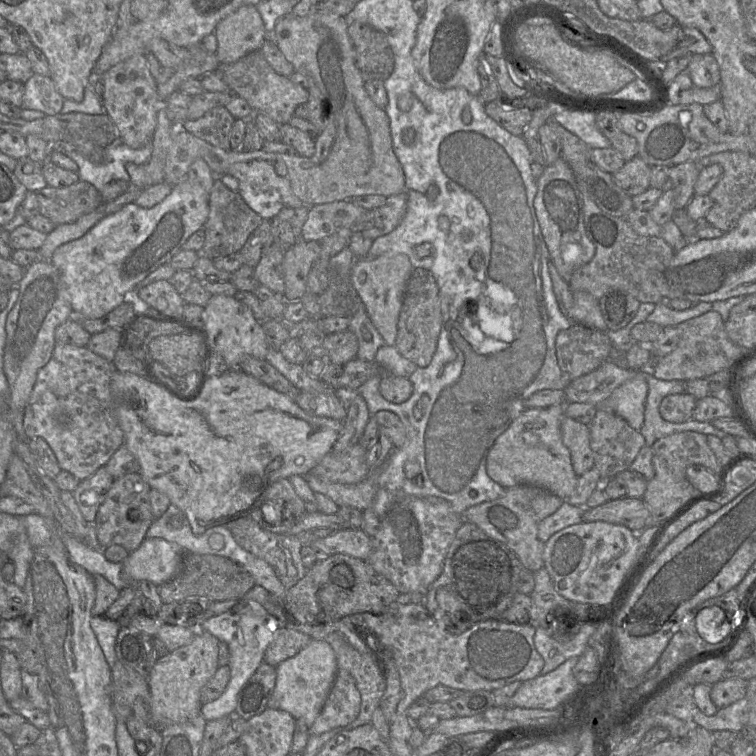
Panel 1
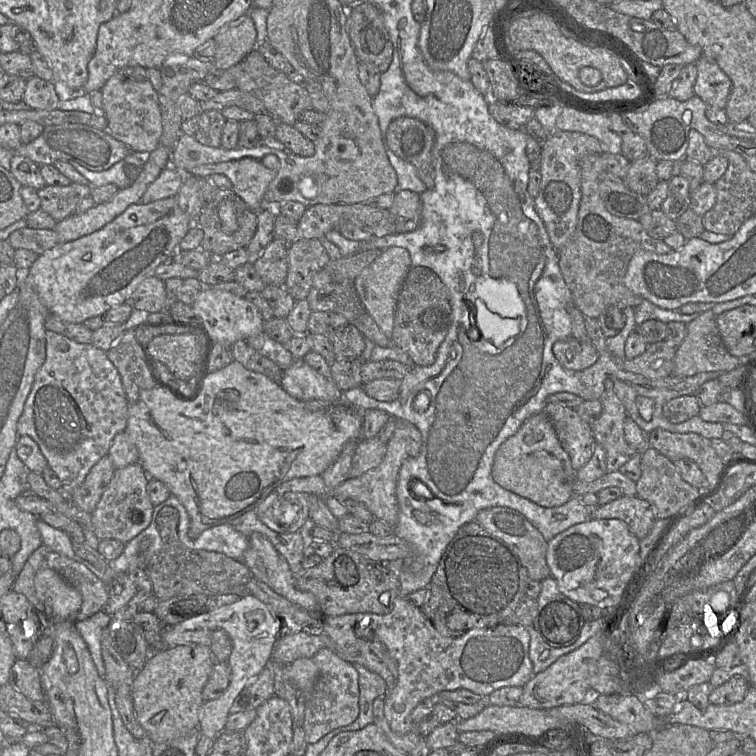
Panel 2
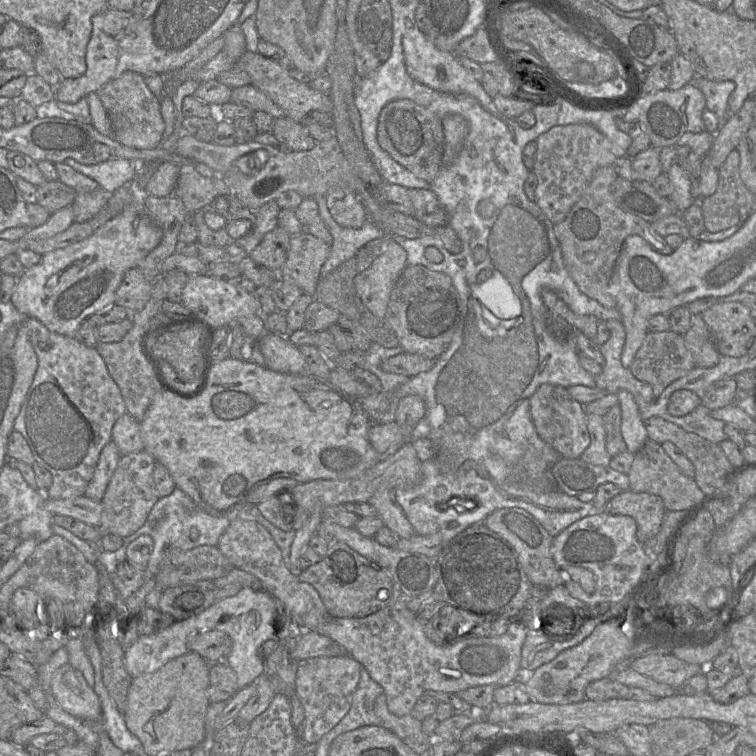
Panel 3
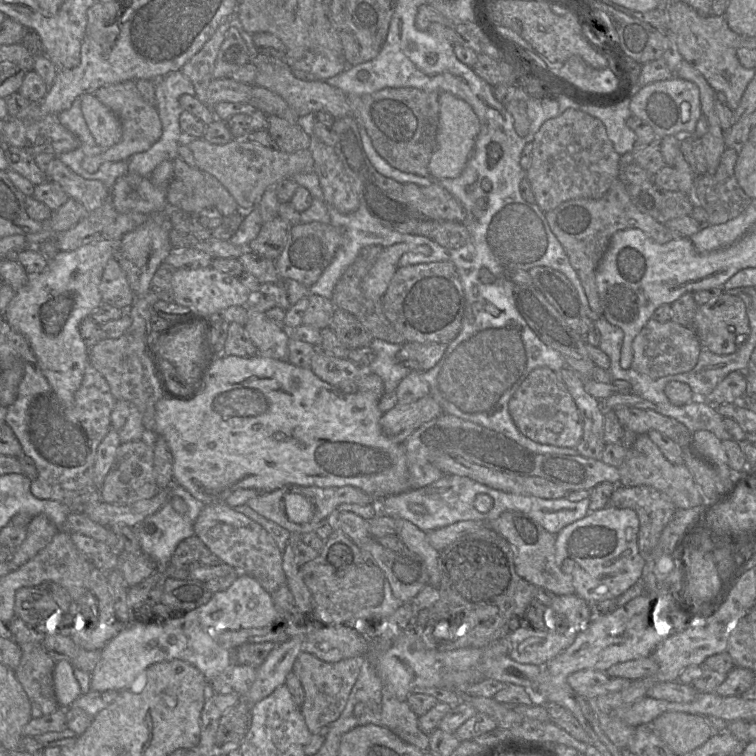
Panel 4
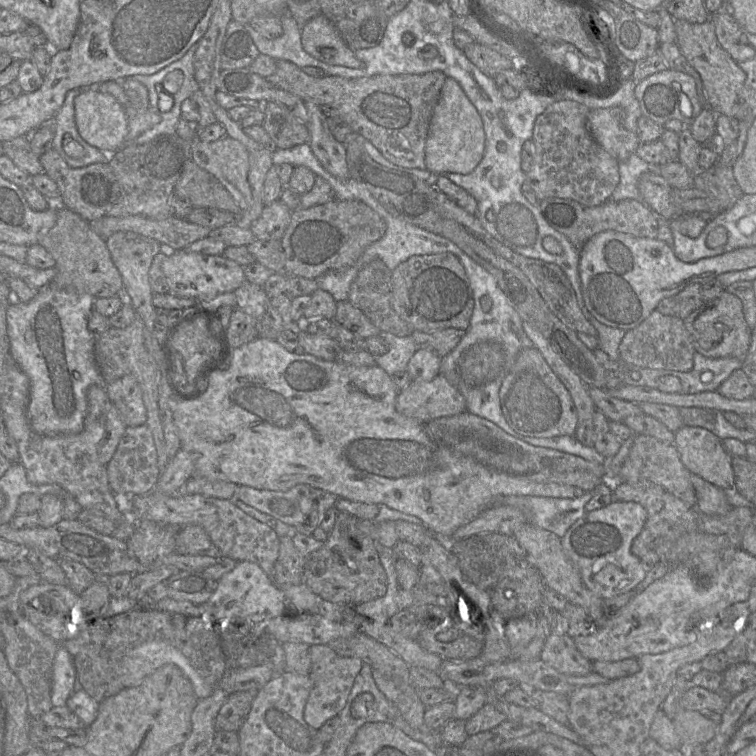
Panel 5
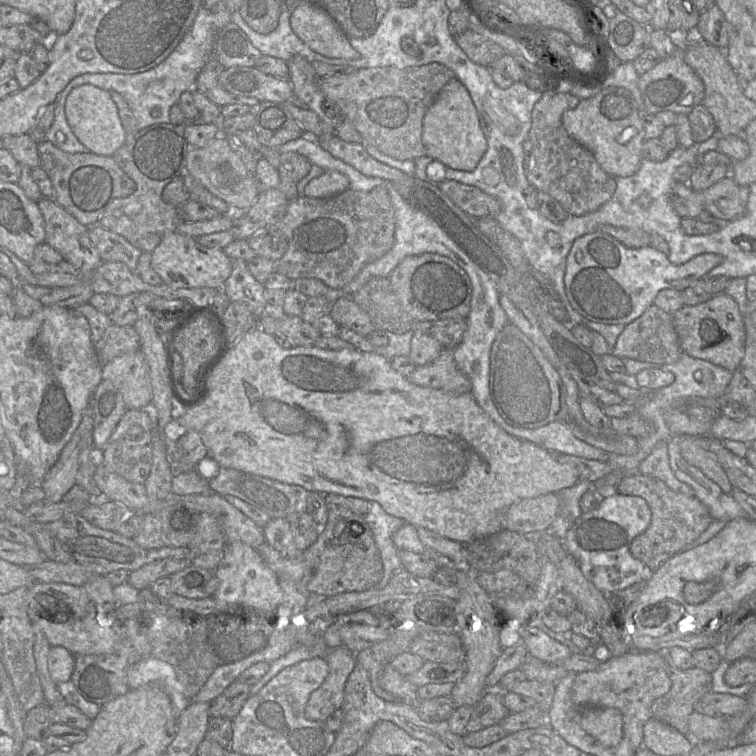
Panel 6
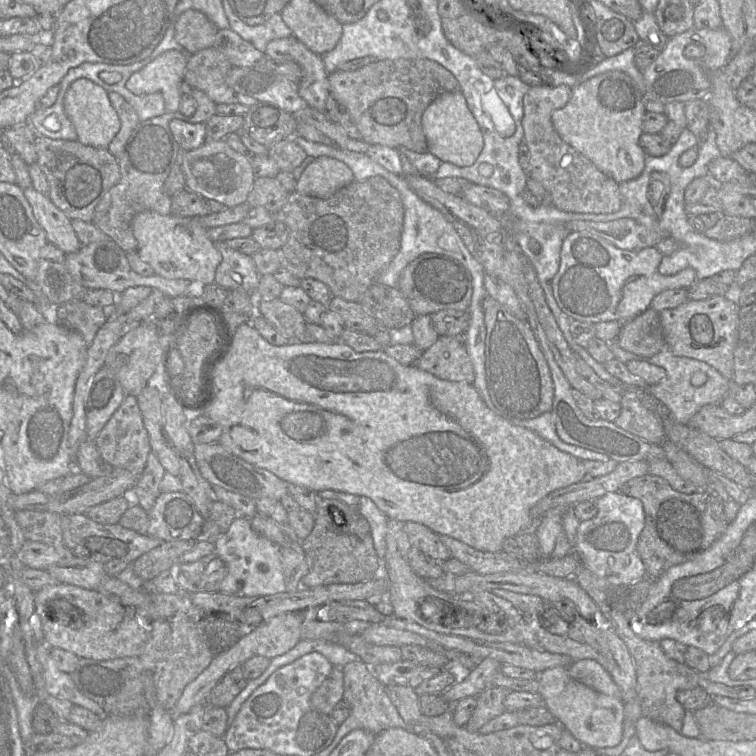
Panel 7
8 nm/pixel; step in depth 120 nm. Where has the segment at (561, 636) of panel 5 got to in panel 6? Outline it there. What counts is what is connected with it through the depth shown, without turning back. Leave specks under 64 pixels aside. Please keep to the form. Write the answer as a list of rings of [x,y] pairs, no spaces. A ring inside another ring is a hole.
[[[524,624],[519,629],[521,642],[525,645],[529,656],[551,665],[560,665],[572,655],[565,645],[554,640],[536,627]]]

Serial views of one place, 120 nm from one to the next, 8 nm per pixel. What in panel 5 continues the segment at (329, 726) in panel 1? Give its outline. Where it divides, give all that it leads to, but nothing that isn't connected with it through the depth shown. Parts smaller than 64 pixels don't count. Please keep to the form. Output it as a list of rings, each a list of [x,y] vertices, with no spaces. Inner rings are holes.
[[[327,644],[311,645],[309,655],[311,658],[309,676],[313,686],[303,716],[308,725],[319,730],[326,721],[336,717],[345,707],[355,678],[364,662],[360,658],[340,656]]]

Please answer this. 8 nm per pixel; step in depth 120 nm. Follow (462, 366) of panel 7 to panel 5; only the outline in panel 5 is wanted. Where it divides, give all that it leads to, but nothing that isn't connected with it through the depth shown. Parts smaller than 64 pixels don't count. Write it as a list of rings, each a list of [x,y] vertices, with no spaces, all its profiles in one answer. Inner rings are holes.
[[[441,374],[430,381],[411,381],[399,392],[396,399],[396,410],[424,425],[437,418],[453,416],[467,411],[462,394]]]

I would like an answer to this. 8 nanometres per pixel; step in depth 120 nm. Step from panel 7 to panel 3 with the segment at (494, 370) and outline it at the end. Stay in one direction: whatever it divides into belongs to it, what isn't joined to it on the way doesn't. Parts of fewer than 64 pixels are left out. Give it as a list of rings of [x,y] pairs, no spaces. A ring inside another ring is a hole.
[[[542,384],[530,398],[530,415],[538,436],[561,457],[580,458],[590,444],[587,413],[584,405],[574,400],[567,388],[560,385]]]

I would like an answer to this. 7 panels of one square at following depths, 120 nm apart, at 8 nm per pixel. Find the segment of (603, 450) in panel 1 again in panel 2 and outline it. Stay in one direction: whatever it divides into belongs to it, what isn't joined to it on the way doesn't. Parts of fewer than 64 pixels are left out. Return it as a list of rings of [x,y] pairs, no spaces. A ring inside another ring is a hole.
[[[605,380],[605,390],[600,398],[602,413],[592,424],[595,441],[602,445],[606,452],[608,472],[619,471],[638,450],[625,440],[624,422],[627,412],[622,401],[614,392],[613,382]]]

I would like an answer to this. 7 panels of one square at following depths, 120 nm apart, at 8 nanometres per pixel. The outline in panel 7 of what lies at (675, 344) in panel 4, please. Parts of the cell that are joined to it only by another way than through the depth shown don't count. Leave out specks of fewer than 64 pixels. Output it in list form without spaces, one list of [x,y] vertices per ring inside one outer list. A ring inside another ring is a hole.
[[[648,308],[645,312],[623,323],[617,344],[641,358],[650,358],[667,347],[659,312]]]

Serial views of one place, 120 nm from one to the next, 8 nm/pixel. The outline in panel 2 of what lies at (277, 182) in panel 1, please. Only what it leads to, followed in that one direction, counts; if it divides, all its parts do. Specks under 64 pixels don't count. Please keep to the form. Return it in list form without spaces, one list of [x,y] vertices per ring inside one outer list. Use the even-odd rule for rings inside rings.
[[[272,154],[266,155],[260,158],[242,157],[237,160],[231,160],[227,162],[221,162],[216,164],[203,164],[196,166],[189,170],[189,174],[208,178],[212,174],[223,174],[232,184],[232,190],[237,194],[248,207],[255,212],[258,212],[265,208],[265,193],[269,187],[271,181],[277,175],[280,168],[279,158]]]

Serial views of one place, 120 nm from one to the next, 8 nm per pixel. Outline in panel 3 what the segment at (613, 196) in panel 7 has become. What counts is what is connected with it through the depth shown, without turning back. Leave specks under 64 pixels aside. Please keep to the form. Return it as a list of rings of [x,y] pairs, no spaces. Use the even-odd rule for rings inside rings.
[[[590,124],[555,125],[547,132],[539,135],[535,142],[537,148],[531,170],[537,178],[534,202],[553,224],[557,224],[567,216],[571,208],[580,200],[594,172],[600,167],[612,166],[616,157],[611,152],[611,143],[608,138]]]

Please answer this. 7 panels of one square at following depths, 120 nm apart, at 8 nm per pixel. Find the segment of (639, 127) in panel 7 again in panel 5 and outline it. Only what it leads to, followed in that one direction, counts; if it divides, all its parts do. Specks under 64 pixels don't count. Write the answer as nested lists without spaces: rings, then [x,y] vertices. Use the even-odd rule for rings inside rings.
[[[621,107],[590,110],[587,129],[594,140],[619,162],[627,160],[640,145],[637,133],[625,129],[625,111]]]

